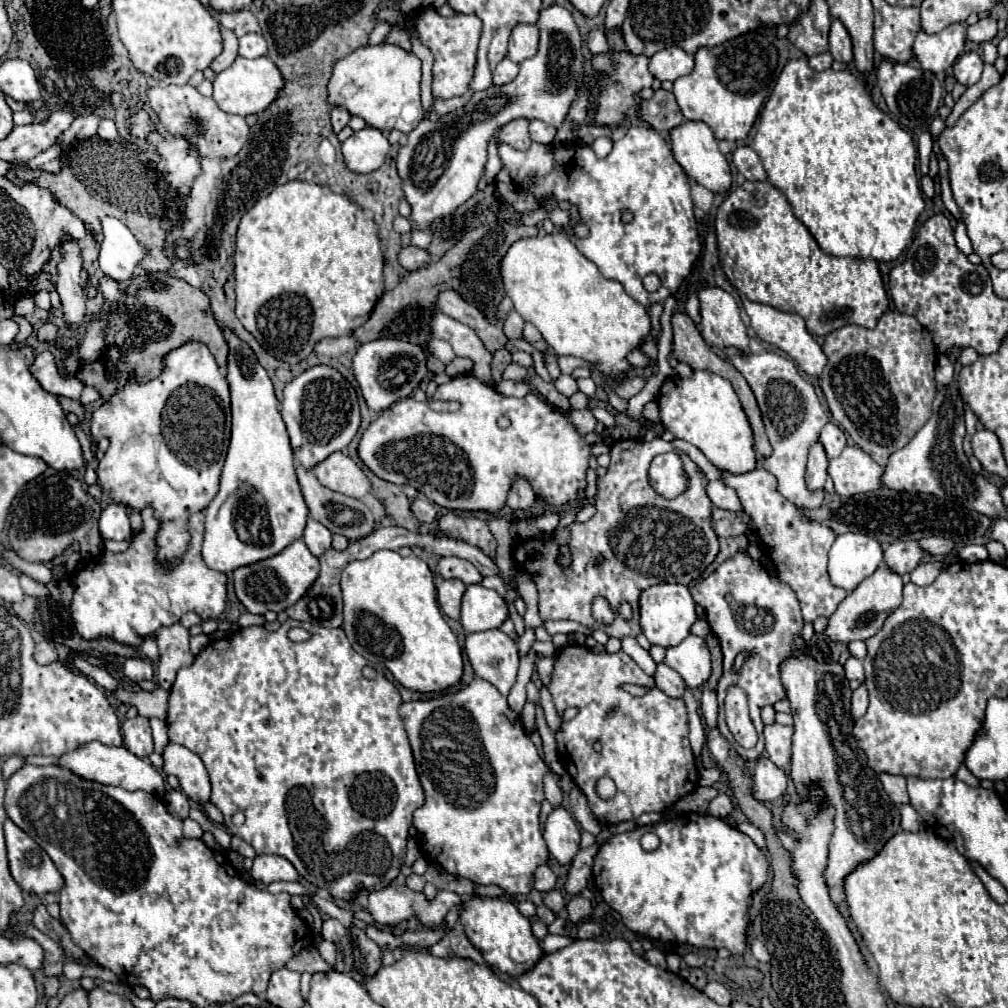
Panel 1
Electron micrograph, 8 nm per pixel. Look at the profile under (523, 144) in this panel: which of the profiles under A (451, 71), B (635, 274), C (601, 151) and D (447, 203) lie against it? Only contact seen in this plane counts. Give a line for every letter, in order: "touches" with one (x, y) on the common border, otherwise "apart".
A: apart
B: touches (515, 148)
C: apart
D: touches (509, 122)

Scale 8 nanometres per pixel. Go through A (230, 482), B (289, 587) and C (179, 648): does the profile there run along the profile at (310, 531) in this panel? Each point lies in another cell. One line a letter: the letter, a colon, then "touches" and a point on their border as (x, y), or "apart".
A: touches (305, 526)
B: touches (308, 548)
C: apart

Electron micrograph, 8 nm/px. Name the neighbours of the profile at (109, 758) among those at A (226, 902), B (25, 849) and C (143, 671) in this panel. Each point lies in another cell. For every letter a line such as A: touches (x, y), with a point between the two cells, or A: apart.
A: touches (108, 784)
B: apart
C: apart

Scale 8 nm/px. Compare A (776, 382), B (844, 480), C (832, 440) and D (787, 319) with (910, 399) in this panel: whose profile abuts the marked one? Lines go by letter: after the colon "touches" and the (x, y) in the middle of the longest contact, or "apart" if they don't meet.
A: touches (826, 408)
B: touches (868, 454)
C: touches (841, 428)
D: touches (824, 356)

